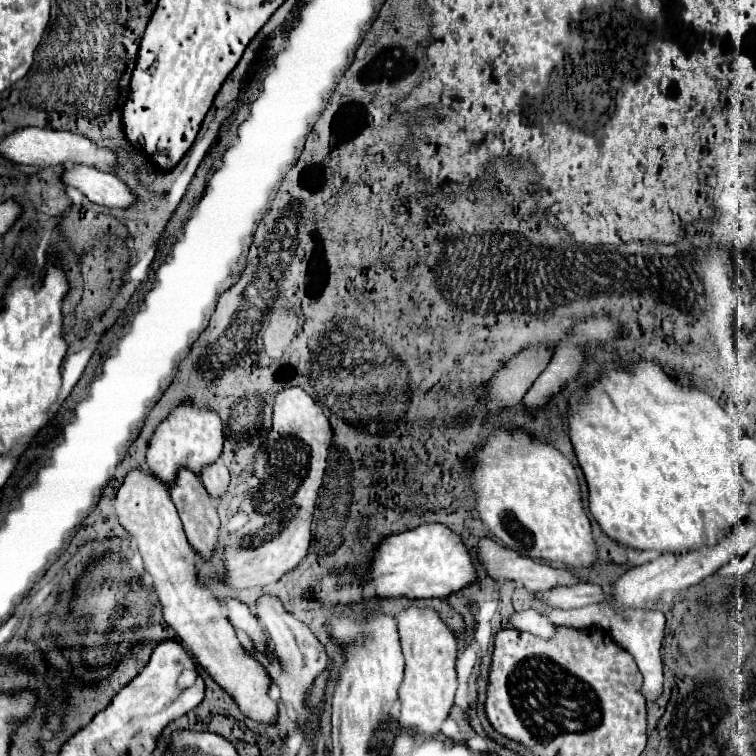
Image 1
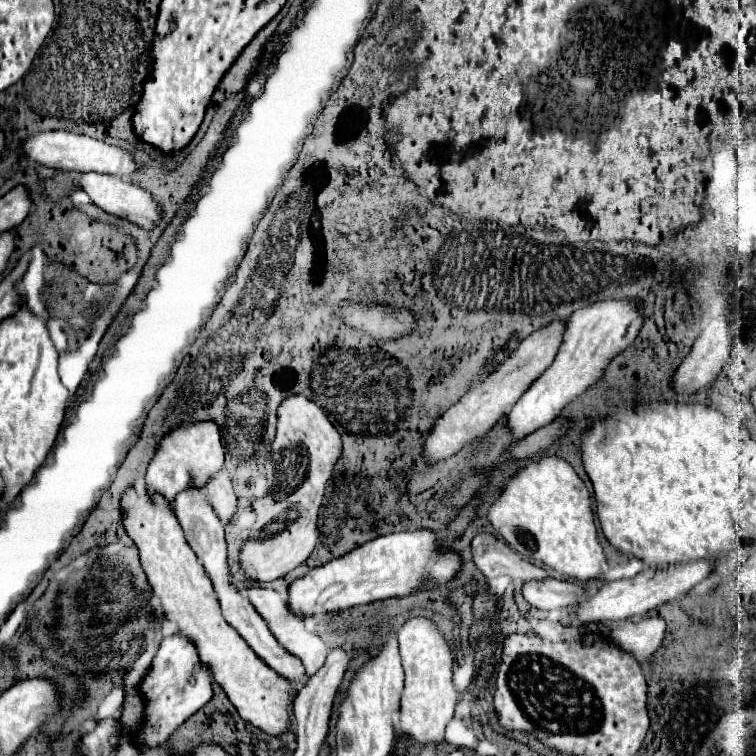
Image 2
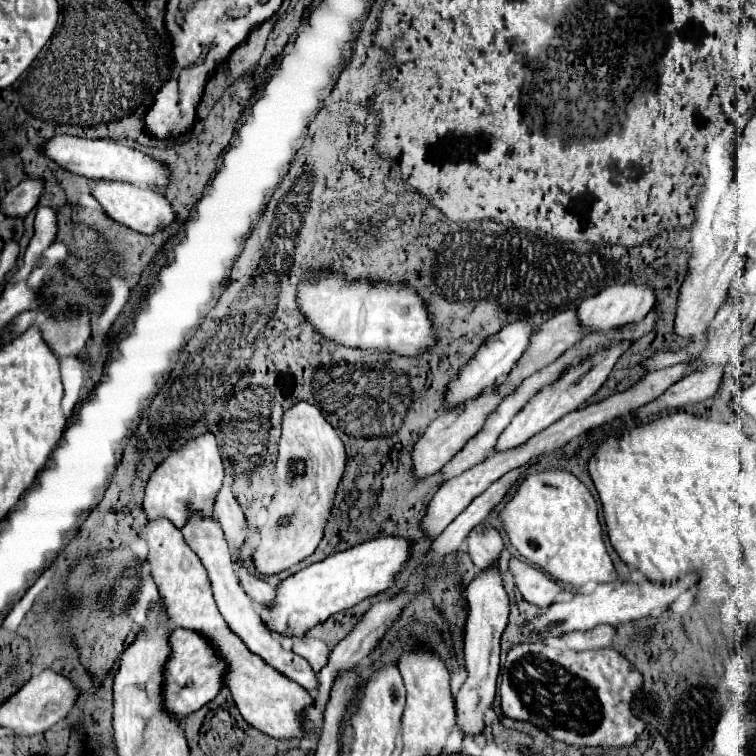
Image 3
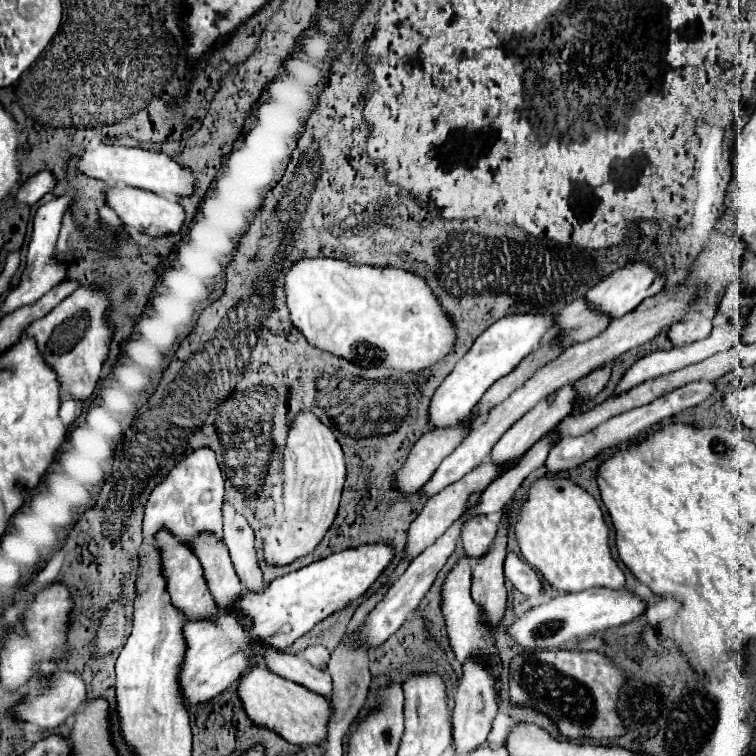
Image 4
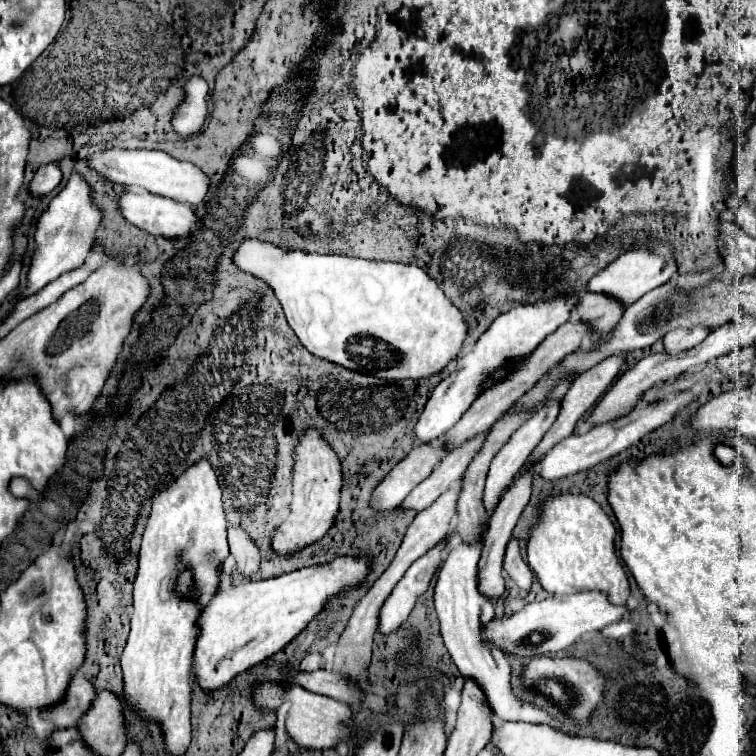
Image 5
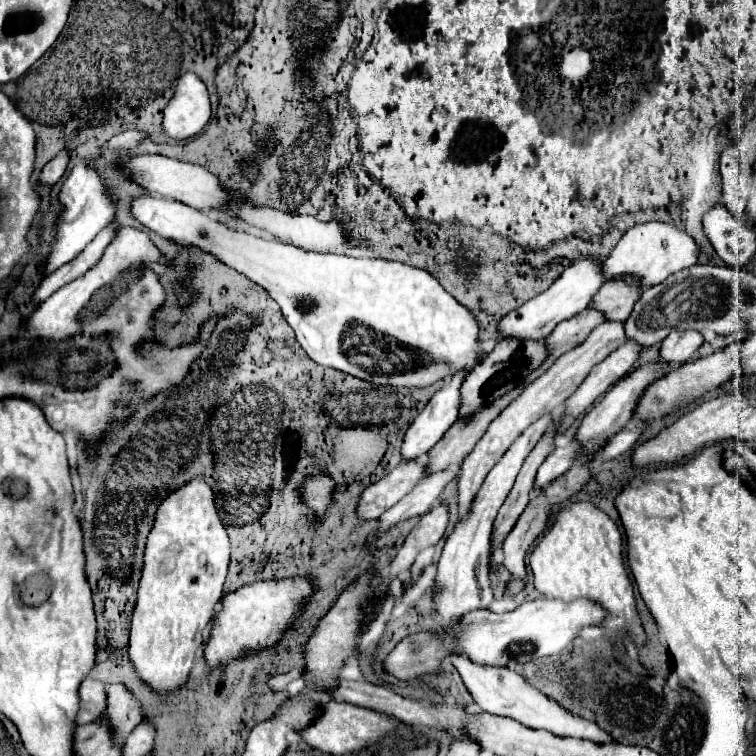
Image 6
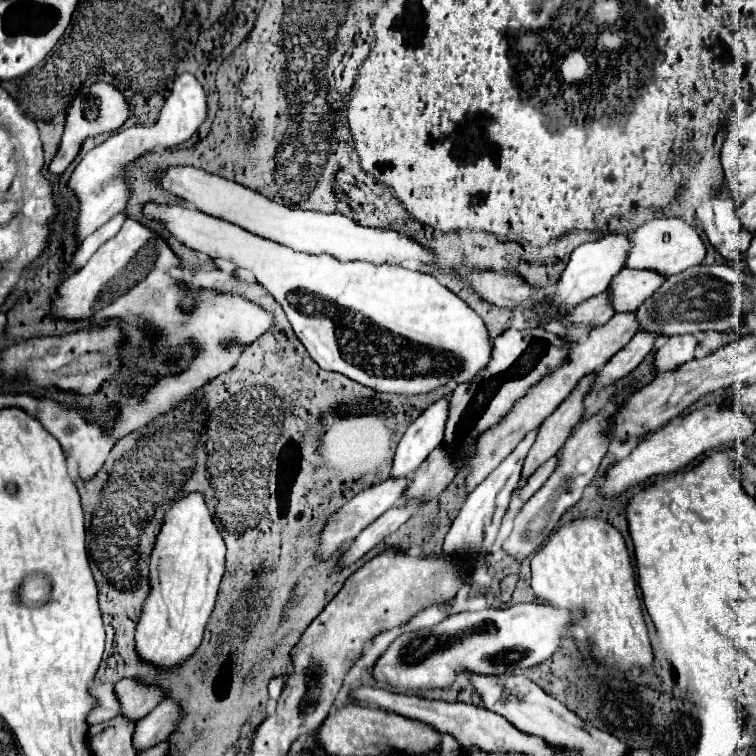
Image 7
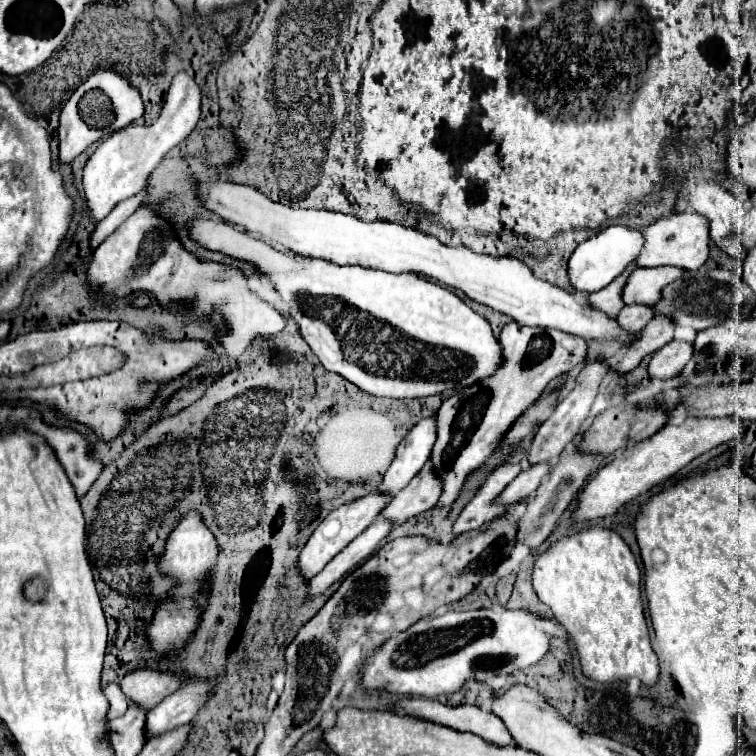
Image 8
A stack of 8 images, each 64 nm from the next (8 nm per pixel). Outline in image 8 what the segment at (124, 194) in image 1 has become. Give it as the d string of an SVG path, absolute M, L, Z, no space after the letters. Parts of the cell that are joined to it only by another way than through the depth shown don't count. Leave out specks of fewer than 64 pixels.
M218 218L194 220L190 224L190 234L202 246L240 258L270 274L272 284L276 286L282 300L290 306L292 318L296 320L304 340L310 344L320 362L328 370L344 376L348 382L364 392L370 392L372 396L420 398L462 390L496 374L504 362L500 340L492 334L488 320L468 308L452 290L432 284L420 274L392 274L360 266L338 266L324 260L304 262L298 254L274 248L272 244L258 240Z

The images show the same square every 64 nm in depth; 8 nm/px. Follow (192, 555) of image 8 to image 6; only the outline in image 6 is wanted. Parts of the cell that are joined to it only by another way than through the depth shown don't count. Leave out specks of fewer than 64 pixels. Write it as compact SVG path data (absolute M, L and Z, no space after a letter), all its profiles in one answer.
M196 478L178 492L172 492L158 508L154 528L148 536L144 552L144 568L138 590L138 604L130 630L130 660L138 676L160 692L172 692L186 682L194 666L196 652L204 644L204 630L214 616L214 606L222 598L222 584L230 562L230 544L224 524L214 508L214 494L210 486Z

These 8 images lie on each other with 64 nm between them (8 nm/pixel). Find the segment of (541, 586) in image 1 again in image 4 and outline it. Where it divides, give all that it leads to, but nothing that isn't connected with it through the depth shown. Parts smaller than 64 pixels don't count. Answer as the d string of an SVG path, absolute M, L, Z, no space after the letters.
M478 514L474 518L468 518L462 524L460 538L462 538L464 550L478 560L488 550L488 546L492 544L494 534L496 534L496 524L490 522L488 516Z

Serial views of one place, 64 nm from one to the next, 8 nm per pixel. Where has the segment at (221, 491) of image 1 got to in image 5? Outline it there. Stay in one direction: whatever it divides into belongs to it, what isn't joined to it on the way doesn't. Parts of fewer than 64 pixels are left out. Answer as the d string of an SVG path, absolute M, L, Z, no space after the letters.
M228 528L228 544L236 560L236 568L244 574L254 574L258 570L260 554L250 536L240 528Z

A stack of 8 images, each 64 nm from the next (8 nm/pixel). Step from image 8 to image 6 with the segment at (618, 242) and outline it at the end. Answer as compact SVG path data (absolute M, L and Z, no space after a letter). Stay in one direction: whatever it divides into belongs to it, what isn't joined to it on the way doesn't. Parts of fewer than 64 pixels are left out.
M580 256L562 272L562 276L546 292L538 294L536 298L528 300L520 308L516 308L508 316L504 316L498 326L500 336L502 338L516 336L516 338L532 338L532 340L546 338L556 328L558 322L568 320L570 316L578 314L580 310L584 310L590 304L592 296L596 296L600 286L606 282L604 276L606 276L604 274L604 260L594 258L594 256Z

